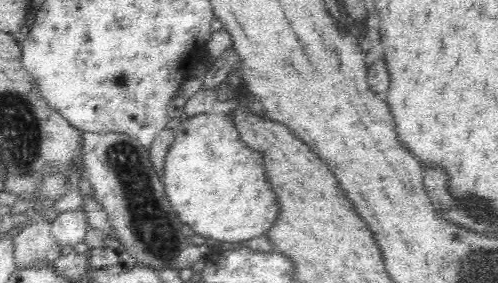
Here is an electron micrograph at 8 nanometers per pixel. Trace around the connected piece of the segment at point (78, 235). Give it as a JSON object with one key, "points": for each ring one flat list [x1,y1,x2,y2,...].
{"points":[[84,210,60,213,51,222,51,232,61,246,76,246,83,241,88,229,88,218]]}

